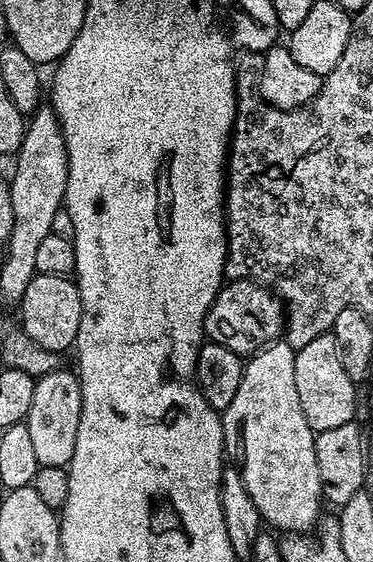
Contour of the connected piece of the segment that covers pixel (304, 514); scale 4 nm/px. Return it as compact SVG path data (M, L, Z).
M285 339L261 346L243 364L236 395L220 416L225 452L234 456L233 464L240 470L263 522L282 529L278 531L283 534L306 535L317 526L324 498L316 463L316 435L304 419L296 391L295 352Z

